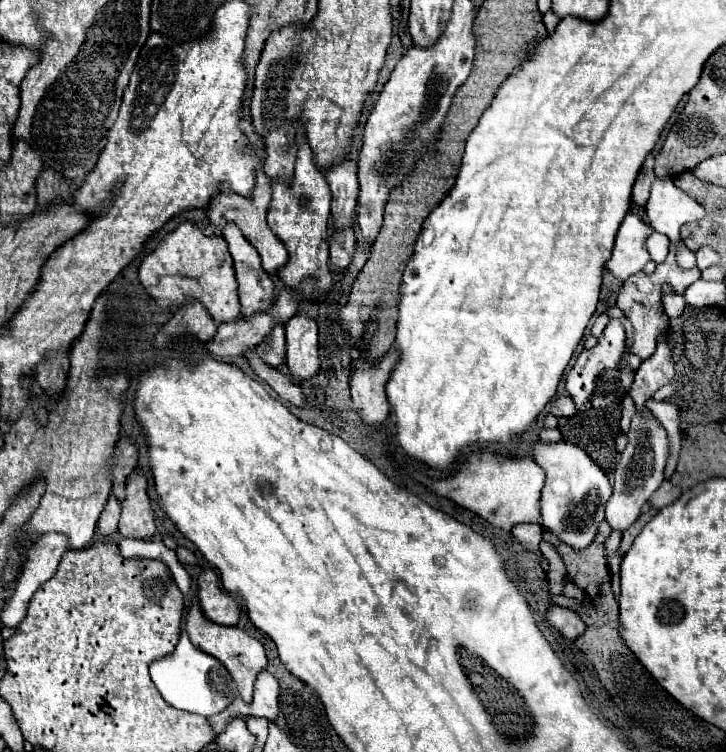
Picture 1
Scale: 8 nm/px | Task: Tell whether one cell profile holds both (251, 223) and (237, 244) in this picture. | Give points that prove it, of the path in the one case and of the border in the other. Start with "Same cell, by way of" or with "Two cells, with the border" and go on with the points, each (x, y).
Two cells, with the border (220, 232), (229, 221), (234, 221), (241, 227), (244, 238), (258, 251), (262, 268), (271, 275)

